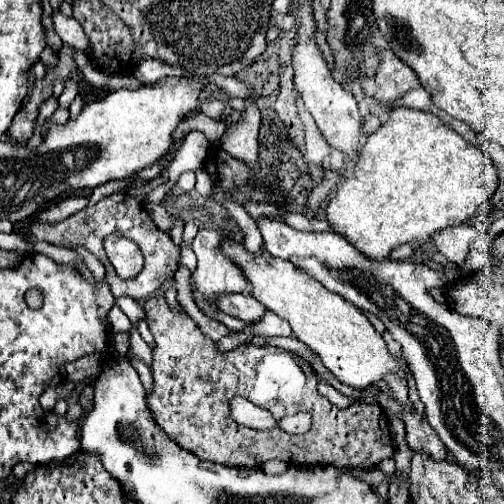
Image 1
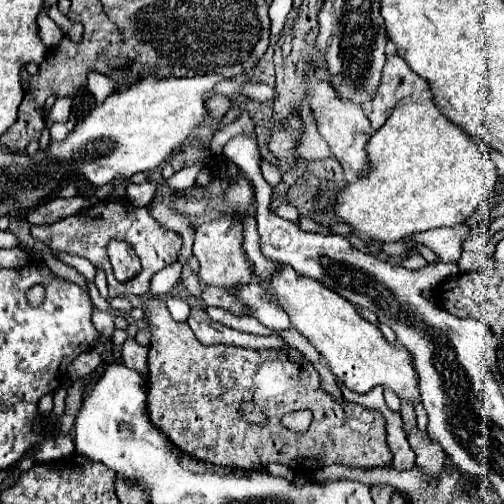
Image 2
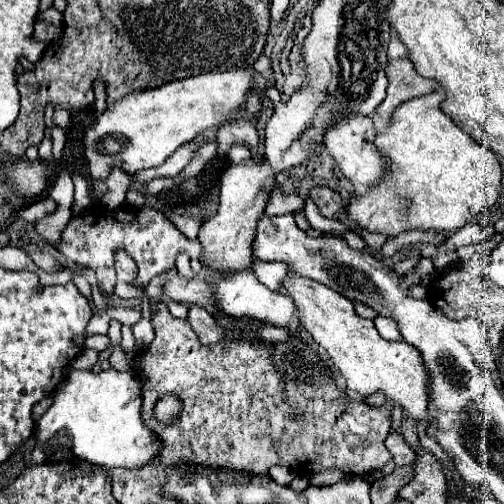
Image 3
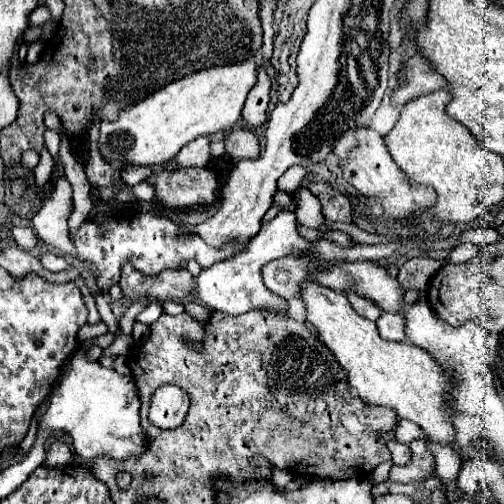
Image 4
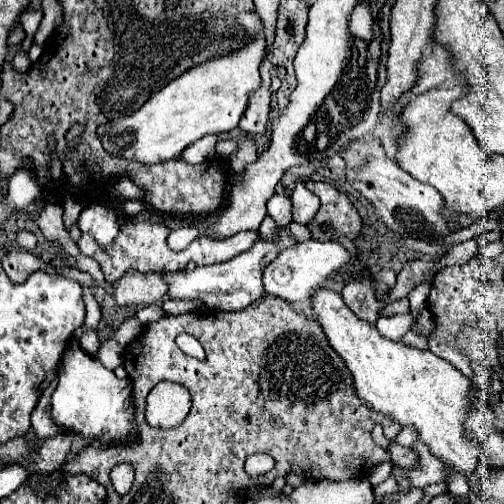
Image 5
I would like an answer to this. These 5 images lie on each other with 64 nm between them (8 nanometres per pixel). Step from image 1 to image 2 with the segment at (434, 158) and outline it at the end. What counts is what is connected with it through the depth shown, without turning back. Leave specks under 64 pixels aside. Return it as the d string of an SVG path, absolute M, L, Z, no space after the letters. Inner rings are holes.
M432 100L396 106L386 124L372 134L372 140L368 140L368 164L372 164L372 168L368 168L368 176L348 182L338 192L334 214L348 224L358 238L362 238L370 254L380 254L382 244L398 242L418 232L462 224L484 200L496 196L498 174L490 156L480 152L458 126L446 120Z

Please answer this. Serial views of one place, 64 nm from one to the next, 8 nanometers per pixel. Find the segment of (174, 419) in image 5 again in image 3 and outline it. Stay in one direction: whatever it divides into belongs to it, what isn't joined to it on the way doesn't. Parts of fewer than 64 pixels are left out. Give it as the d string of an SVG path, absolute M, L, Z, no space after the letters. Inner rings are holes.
M164 396L164 398L156 404L156 406L158 406L158 408L156 408L156 418L162 420L162 422L174 420L176 412L180 410L178 404L180 404L180 400L176 400L174 396Z

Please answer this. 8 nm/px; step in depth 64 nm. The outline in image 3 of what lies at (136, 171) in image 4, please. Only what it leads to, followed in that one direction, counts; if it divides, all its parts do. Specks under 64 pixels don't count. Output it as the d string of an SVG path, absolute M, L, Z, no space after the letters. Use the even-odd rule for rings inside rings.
M188 142L188 144L184 144L182 148L178 148L162 166L136 172L136 174L132 174L132 180L136 180L136 182L148 182L148 180L152 180L152 178L176 176L176 174L196 156L196 152L198 152L198 144Z

